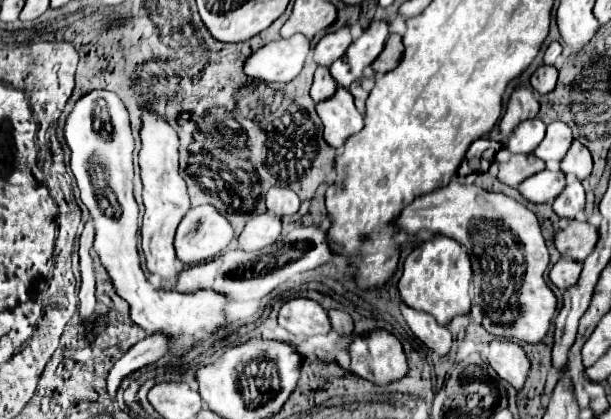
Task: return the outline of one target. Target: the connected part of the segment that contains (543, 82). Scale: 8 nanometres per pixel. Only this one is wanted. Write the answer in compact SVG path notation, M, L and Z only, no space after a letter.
M539 67L533 75L531 75L531 87L539 93L539 95L545 95L545 93L551 93L555 89L555 83L557 83L557 69L555 67Z

